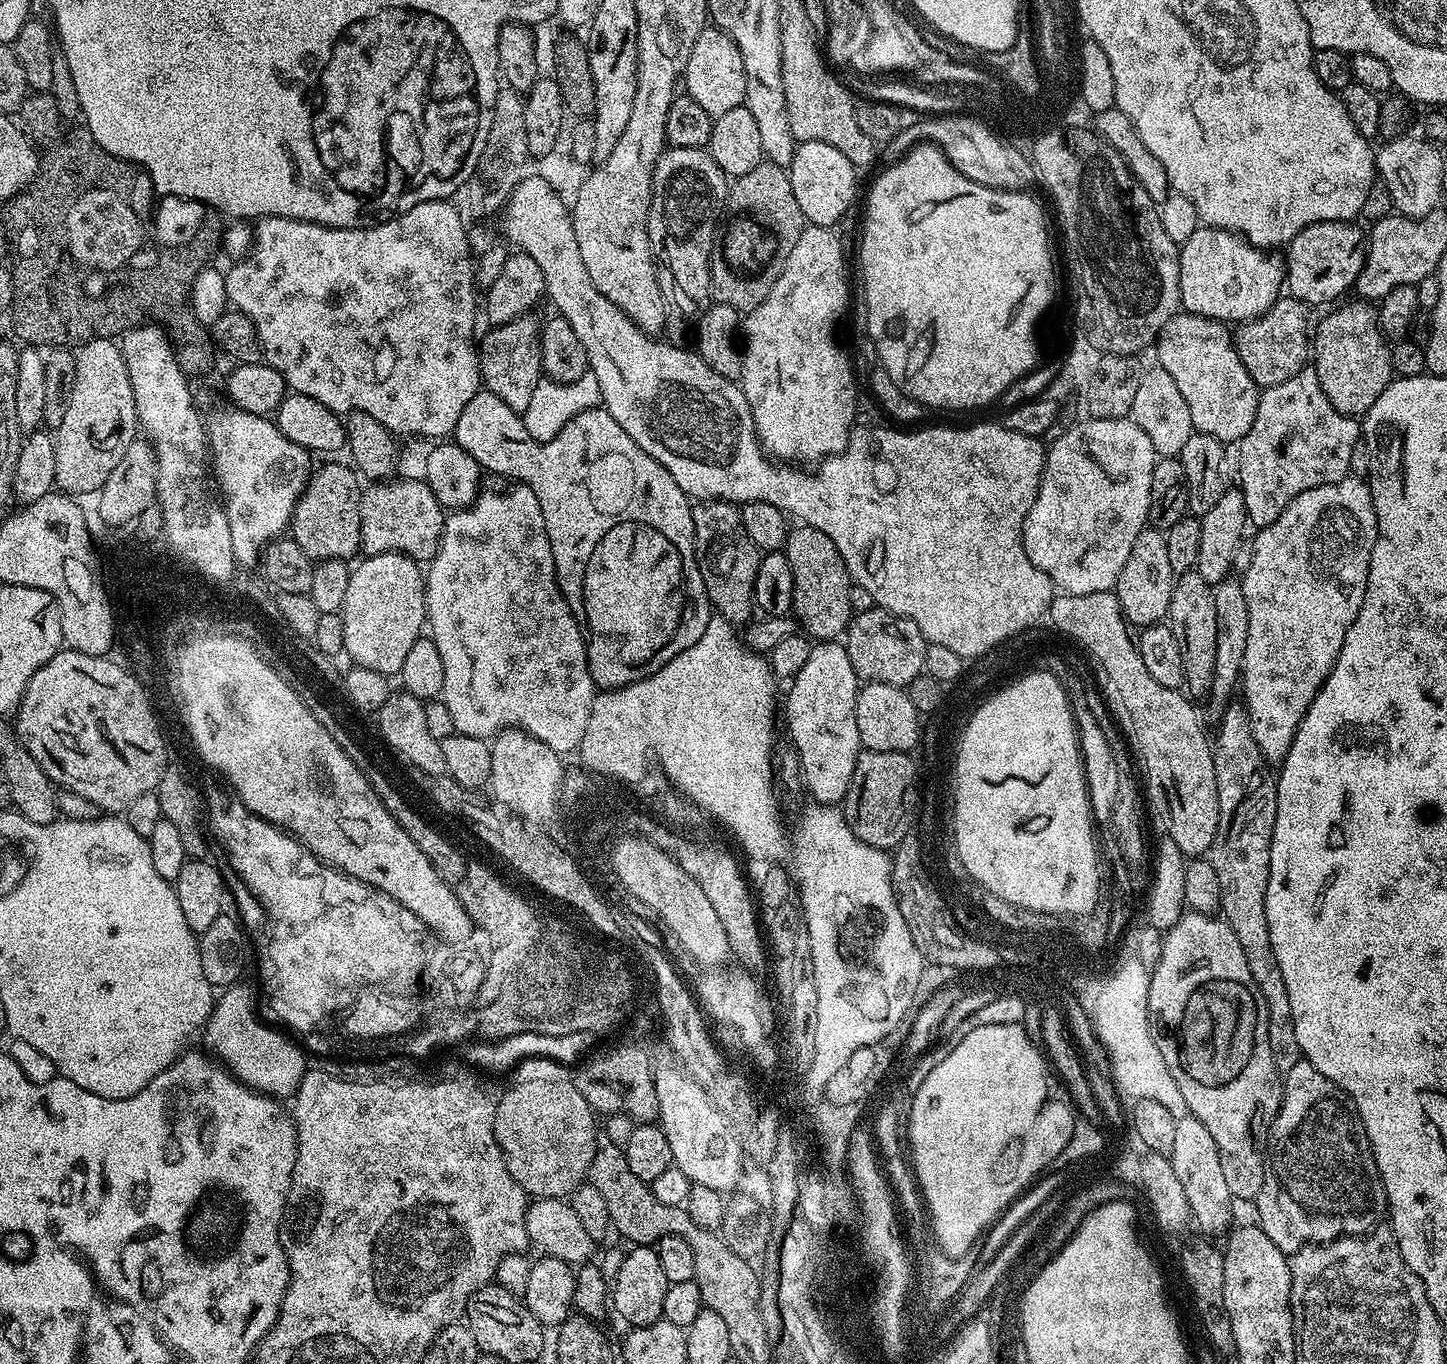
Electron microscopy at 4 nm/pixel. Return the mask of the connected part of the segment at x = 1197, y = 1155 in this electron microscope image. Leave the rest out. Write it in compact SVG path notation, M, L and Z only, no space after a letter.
M1191 1114L1177 1120L1174 1126L1174 1150L1170 1159L1174 1175L1186 1193L1186 1202L1192 1215L1191 1223L1197 1224L1208 1236L1223 1237L1233 1227L1234 1198L1230 1194L1230 1186L1226 1186L1226 1178L1222 1178L1222 1158L1218 1158L1218 1146L1214 1146L1214 1137Z

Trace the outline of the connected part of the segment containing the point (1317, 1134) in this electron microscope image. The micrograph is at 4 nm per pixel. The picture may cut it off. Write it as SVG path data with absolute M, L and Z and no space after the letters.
M1301 1058L1298 1066L1283 1073L1280 1109L1268 1137L1262 1190L1258 1190L1254 1207L1259 1228L1285 1254L1313 1244L1329 1244L1342 1236L1366 1236L1385 1219L1388 1199L1370 1138L1366 1138L1366 1126L1362 1126L1351 1098L1326 1074L1318 1074L1306 1059Z

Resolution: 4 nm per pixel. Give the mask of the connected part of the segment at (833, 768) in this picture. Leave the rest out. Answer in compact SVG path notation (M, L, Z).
M813 643L806 666L798 670L789 688L792 689L788 692L788 728L800 757L803 787L808 787L815 803L839 805L850 786L850 778L854 778L854 766L862 750L858 718L854 714L858 681L843 643Z

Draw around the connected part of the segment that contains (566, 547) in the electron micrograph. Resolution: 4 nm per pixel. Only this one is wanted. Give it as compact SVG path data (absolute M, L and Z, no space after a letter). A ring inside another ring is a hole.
M481 390L474 394L474 398L470 398L470 402L466 402L466 410L462 410L458 418L454 443L474 458L481 469L506 476L512 482L527 484L530 490L534 490L534 498L538 498L538 506L542 506L542 518L546 522L546 534L550 538L550 550L554 554L556 581L584 636L584 644L588 647L588 669L597 689L624 688L638 682L666 666L670 658L694 646L694 642L702 638L706 626L714 618L714 609L708 603L706 586L702 582L702 574L696 561L693 501L680 489L678 482L674 482L672 475L657 460L650 458L650 454L646 454L646 450L642 450L642 446L638 446L638 442L634 442L634 438L630 438L630 434L626 434L626 430L622 430L622 426L618 426L618 422L614 422L614 418L610 418L603 407L578 413L573 420L566 422L566 426L562 426L562 430L554 438L550 438L550 442L539 444L537 440L530 438L530 434L526 434L521 413L510 410L510 406L506 406L506 402L498 398L498 394Z

